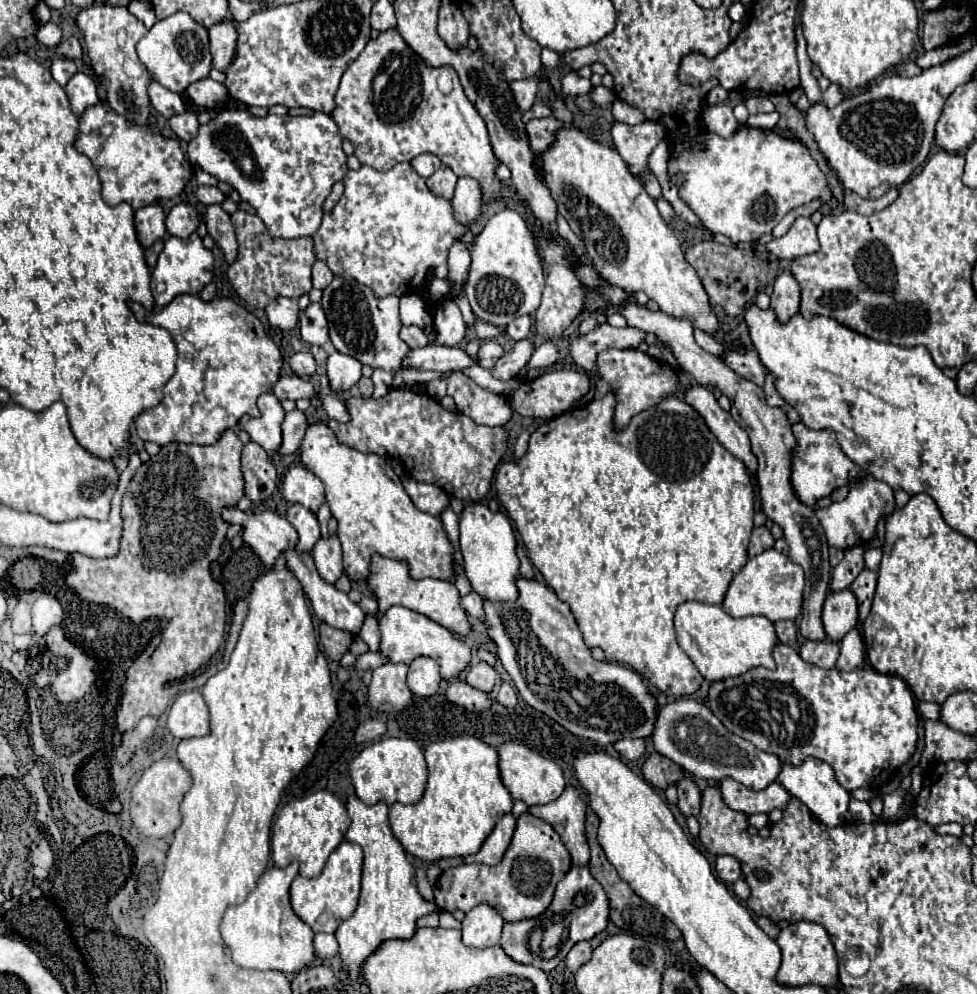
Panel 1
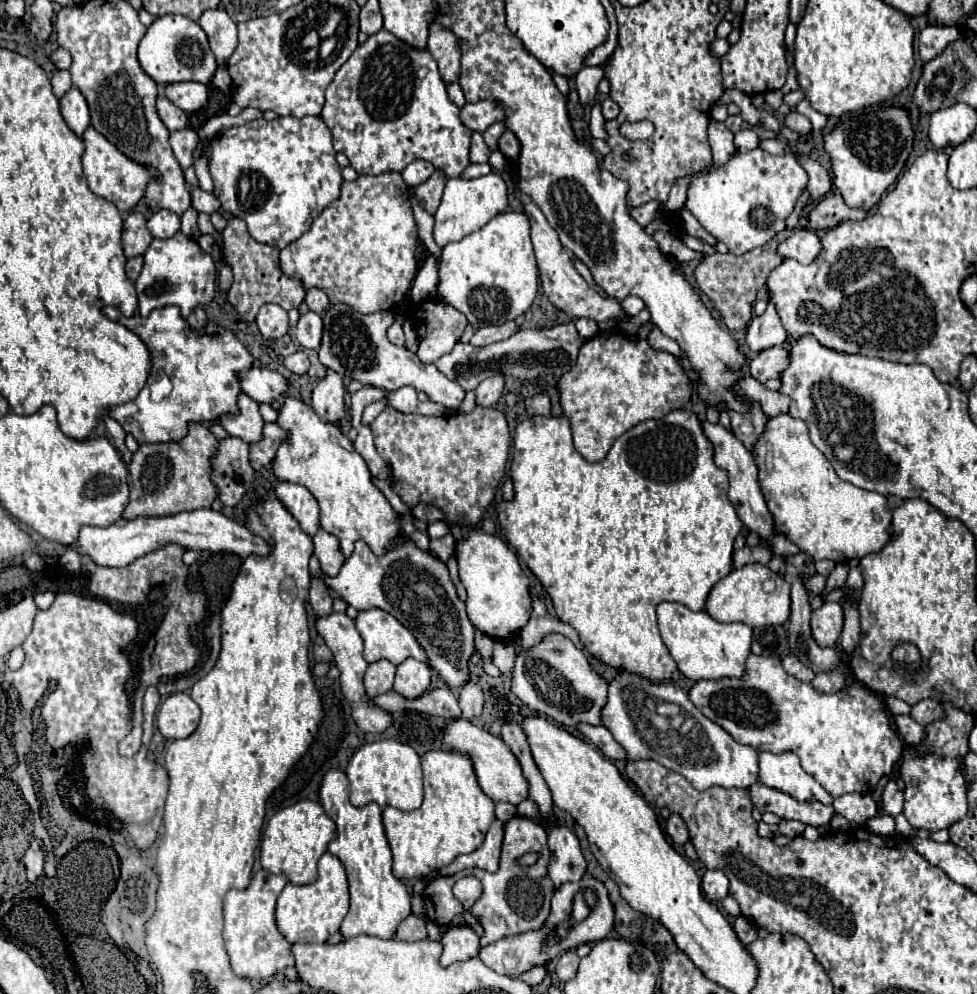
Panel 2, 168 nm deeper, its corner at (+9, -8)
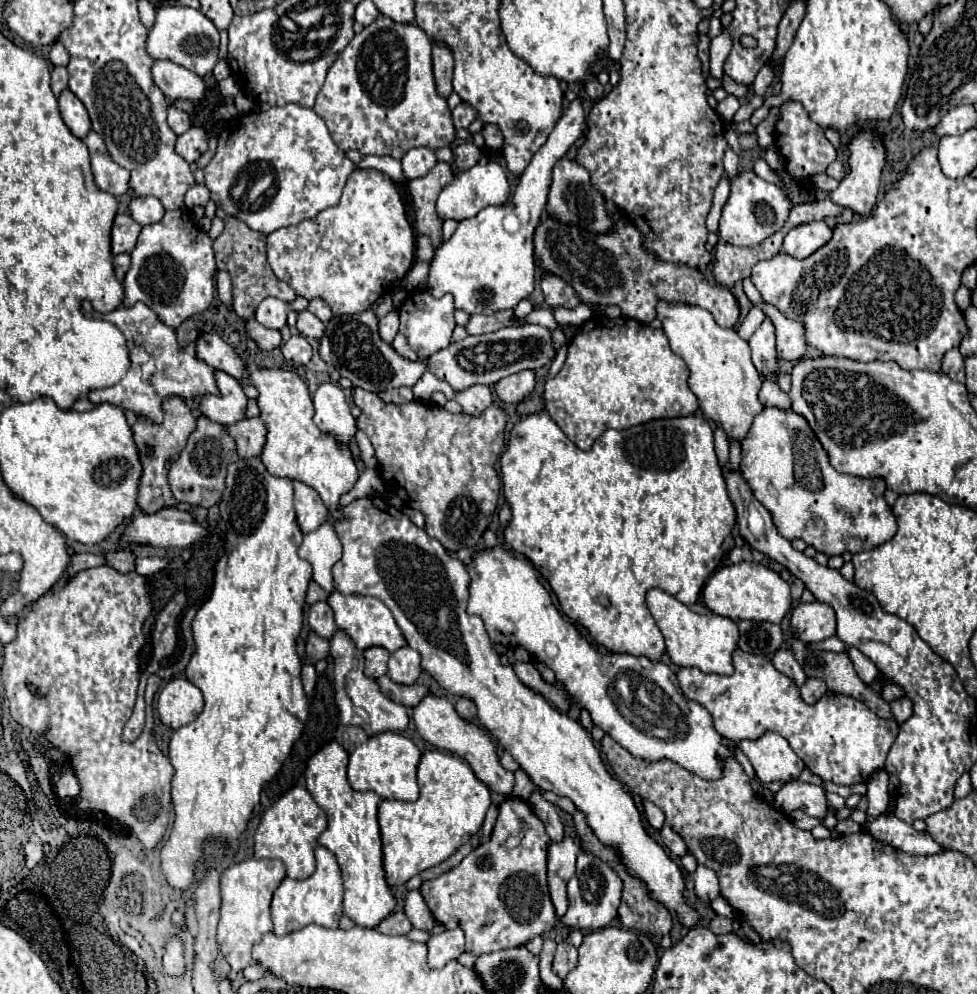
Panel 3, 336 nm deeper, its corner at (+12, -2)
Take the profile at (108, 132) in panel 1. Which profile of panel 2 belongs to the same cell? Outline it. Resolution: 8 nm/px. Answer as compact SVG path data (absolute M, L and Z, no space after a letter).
M91 125L83 133L83 143L85 143L85 153L81 157L81 163L83 163L83 173L87 177L89 189L95 195L111 201L121 213L131 211L139 203L139 199L145 195L147 183L151 183L153 179L159 179L159 171L155 171L155 167L143 167L133 159L127 159L127 155L123 155L111 141L107 141Z

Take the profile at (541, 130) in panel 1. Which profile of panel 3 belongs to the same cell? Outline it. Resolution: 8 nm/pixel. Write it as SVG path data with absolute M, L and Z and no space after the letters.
M484 125L484 129L482 129L482 135L484 135L484 139L486 139L486 145L490 147L490 149L500 149L502 147L502 133L500 133L500 129L496 127L496 125Z

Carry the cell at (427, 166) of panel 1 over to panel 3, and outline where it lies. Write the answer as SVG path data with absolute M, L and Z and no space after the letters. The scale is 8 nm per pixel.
M428 147L410 149L410 151L402 157L402 169L404 169L406 179L424 177L434 165L436 165L436 157L434 157L434 151L428 149Z

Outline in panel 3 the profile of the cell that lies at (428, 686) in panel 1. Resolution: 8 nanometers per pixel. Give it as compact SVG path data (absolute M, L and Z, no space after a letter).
M408 645L394 651L388 661L388 675L396 683L412 685L420 675L420 653Z

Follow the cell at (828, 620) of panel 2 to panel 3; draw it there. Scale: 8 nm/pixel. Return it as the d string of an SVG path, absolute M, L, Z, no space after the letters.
M798 603L790 617L792 637L804 643L820 643L836 633L836 617L826 603Z

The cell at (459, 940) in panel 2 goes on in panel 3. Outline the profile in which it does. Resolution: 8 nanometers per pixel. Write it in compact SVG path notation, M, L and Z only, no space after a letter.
M450 929L428 939L428 965L432 969L444 967L448 961L464 953L464 933L462 929Z

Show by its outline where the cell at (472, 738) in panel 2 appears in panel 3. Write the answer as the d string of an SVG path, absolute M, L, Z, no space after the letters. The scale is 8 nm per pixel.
M426 693L422 697L422 701L412 709L412 719L416 723L416 729L420 733L420 737L424 741L428 741L430 745L444 749L452 755L462 757L474 771L474 775L494 793L502 793L502 795L510 795L512 787L514 787L514 773L506 771L500 765L500 759L496 755L496 745L494 739L478 725L474 723L466 723L464 719L460 719L460 715L456 713L454 705L440 695L434 693Z

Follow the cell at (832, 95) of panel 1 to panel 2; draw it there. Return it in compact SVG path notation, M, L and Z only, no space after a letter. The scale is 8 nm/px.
M791 111L791 113L787 115L785 125L787 125L789 129L801 133L801 135L807 135L807 133L811 131L811 121L809 121L809 117L805 117L805 115L797 113L797 111Z

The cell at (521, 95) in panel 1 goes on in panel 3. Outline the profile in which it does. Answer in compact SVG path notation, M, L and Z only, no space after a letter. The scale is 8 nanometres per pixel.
M460 103L452 111L452 119L454 119L456 129L468 129L470 123L476 119L476 111L468 103Z

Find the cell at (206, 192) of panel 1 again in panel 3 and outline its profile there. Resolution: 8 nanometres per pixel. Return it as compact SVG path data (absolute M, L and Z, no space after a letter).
M194 185L194 187L188 189L184 203L186 203L186 207L198 207L198 205L200 207L206 207L208 199L210 199L208 189L204 185Z

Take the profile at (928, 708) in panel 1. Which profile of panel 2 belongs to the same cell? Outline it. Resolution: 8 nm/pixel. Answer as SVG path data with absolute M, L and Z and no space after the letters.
M883 697L883 699L885 699L885 703L887 703L887 707L889 707L889 711L893 715L909 715L911 713L909 703L905 703L905 701L897 699L897 697Z

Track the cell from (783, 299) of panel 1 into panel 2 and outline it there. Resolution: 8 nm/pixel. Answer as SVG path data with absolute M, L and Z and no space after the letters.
M773 303L767 305L763 315L753 317L751 325L747 327L747 339L745 341L753 353L759 353L767 347L783 345L787 341L787 333L781 325L777 307Z

